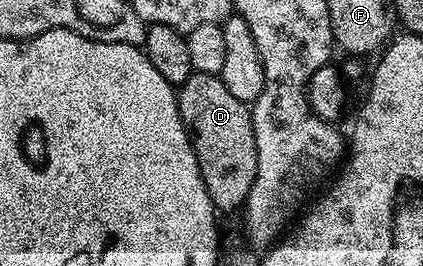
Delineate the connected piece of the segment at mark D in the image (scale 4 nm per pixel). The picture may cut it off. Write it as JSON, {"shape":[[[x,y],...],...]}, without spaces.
{"shape":[[[194,71],[193,76],[180,84],[177,91],[177,104],[181,120],[189,130],[189,139],[193,142],[195,157],[199,161],[199,169],[203,181],[207,185],[207,193],[211,197],[214,208],[218,212],[233,211],[244,204],[251,193],[251,185],[257,176],[257,146],[253,132],[253,112],[239,97],[235,97],[223,85],[220,75],[208,75],[202,71]]]}

